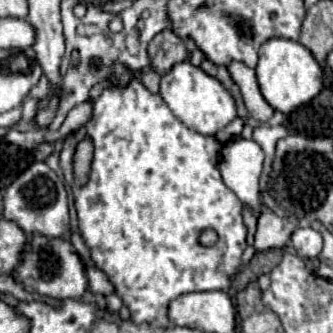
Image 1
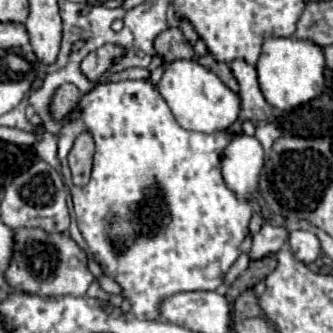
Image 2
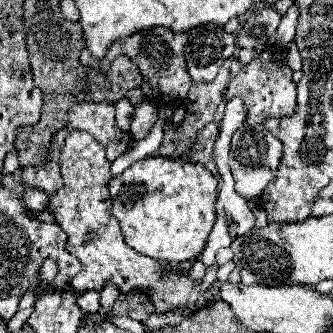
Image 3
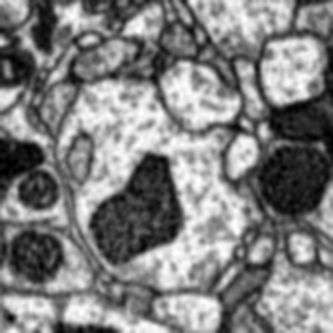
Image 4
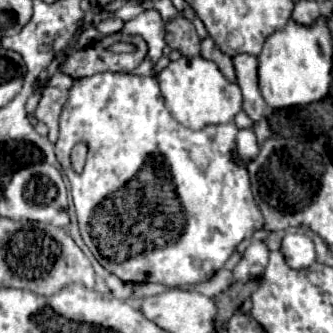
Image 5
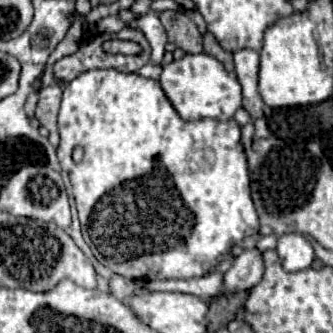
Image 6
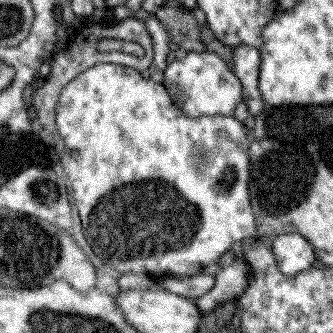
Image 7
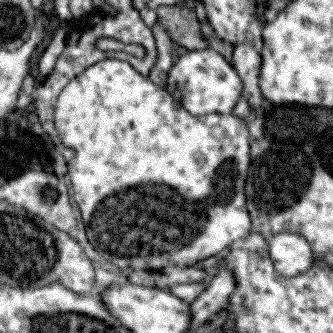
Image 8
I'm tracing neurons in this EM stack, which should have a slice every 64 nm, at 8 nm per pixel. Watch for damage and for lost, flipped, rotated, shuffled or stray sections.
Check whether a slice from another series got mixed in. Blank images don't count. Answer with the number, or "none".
3

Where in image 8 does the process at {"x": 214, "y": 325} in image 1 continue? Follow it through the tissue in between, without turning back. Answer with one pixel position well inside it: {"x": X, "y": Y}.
{"x": 153, "y": 315}

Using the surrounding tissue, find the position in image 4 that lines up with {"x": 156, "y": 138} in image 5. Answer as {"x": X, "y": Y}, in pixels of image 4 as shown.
{"x": 156, "y": 138}

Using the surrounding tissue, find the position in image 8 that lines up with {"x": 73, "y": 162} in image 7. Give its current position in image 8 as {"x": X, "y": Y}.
{"x": 73, "y": 162}

